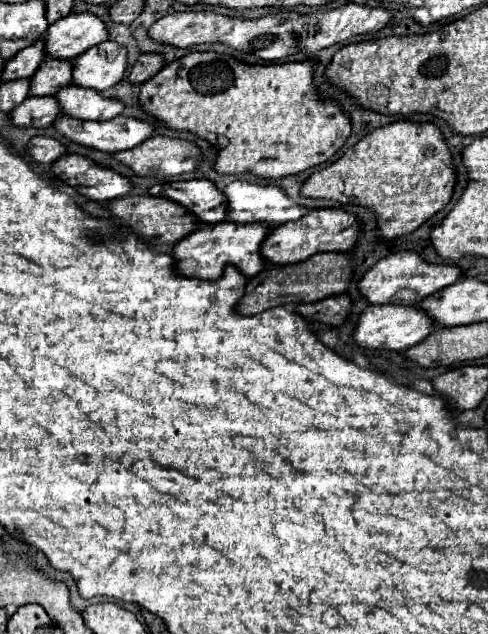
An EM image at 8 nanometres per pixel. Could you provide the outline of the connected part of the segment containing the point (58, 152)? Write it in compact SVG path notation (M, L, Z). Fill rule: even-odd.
M32 137L26 151L36 163L54 163L58 157L64 155L66 149L52 137Z

